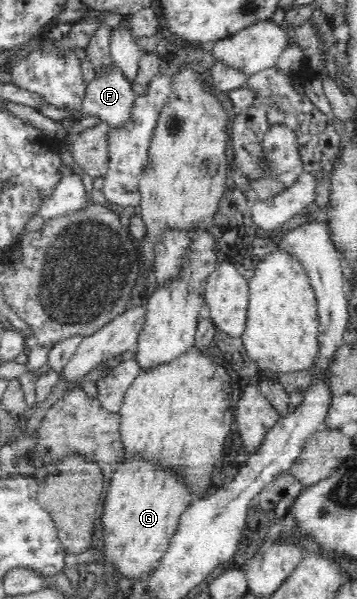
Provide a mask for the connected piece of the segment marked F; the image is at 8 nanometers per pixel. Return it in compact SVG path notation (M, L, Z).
M113 62L109 67L102 69L100 76L95 76L87 85L87 93L83 101L83 117L97 116L103 122L107 122L111 128L121 127L128 120L131 107L134 102L135 92L132 85L125 78L125 74L119 71L119 67Z

